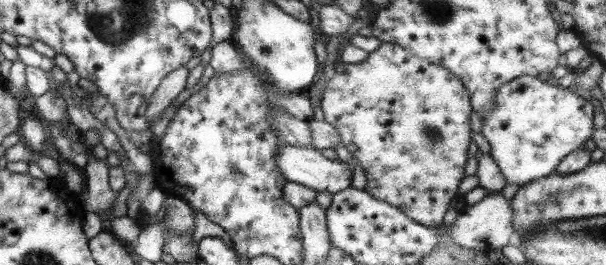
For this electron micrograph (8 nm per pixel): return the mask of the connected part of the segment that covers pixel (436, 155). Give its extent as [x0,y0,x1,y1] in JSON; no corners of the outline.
[320,42,472,228]

